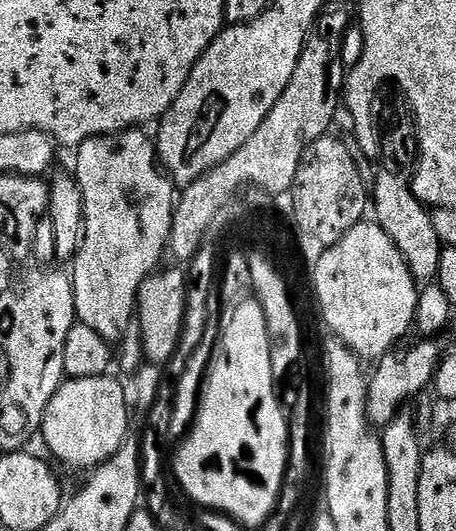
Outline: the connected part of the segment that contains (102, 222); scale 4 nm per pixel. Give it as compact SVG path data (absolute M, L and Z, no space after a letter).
M132 129L87 139L77 149L76 155L79 156L75 159L75 179L83 198L83 234L73 256L75 268L69 271L75 294L75 318L89 325L93 333L101 333L101 337L112 345L118 344L132 330L137 319L141 285L156 274L158 263L163 255L165 259L171 242L171 218L175 216L177 187L161 170L156 144L145 132Z

